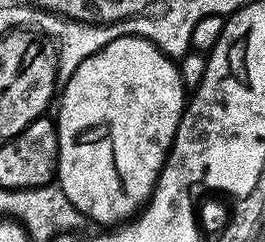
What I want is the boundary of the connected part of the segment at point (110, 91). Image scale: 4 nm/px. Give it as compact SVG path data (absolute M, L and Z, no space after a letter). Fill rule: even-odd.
M123 35L117 36L117 41L112 41L100 54L89 56L88 60L79 65L76 72L71 77L67 78L66 87L62 95L67 97L68 105L59 102L58 109L68 109L68 113L72 113L72 117L80 117L80 121L84 121L84 117L92 117L92 113L100 113L100 121L104 121L104 117L108 117L108 113L116 113L116 181L112 181L112 177L96 177L96 181L84 181L84 185L80 185L80 181L76 181L76 177L58 177L58 185L60 188L68 185L68 190L65 191L70 199L70 203L76 205L89 222L97 221L100 225L116 225L128 223L133 220L152 200L152 191L156 184L160 181L160 174L163 173L165 165L168 164L168 155L172 152L172 144L176 141L176 133L180 130L180 121L184 118L186 112L186 90L182 83L182 75L180 74L180 66L171 57L167 57L163 49L158 48L154 43L150 43L141 37L126 37Z

